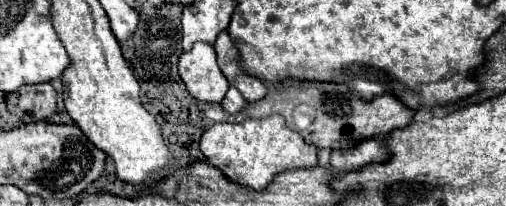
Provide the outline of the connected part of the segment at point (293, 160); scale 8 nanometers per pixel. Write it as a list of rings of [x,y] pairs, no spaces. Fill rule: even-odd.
[[[270,115],[252,119],[246,117],[242,123],[216,123],[200,139],[200,151],[210,165],[218,167],[230,181],[264,189],[274,175],[288,169],[310,169],[318,165],[318,149],[308,145],[298,131],[292,131],[282,115]]]

